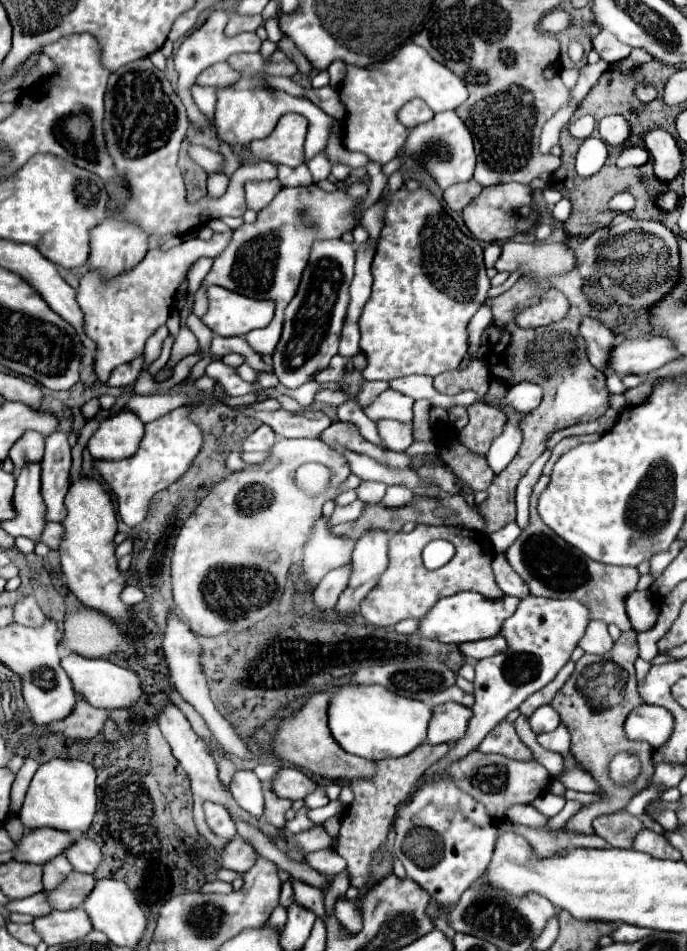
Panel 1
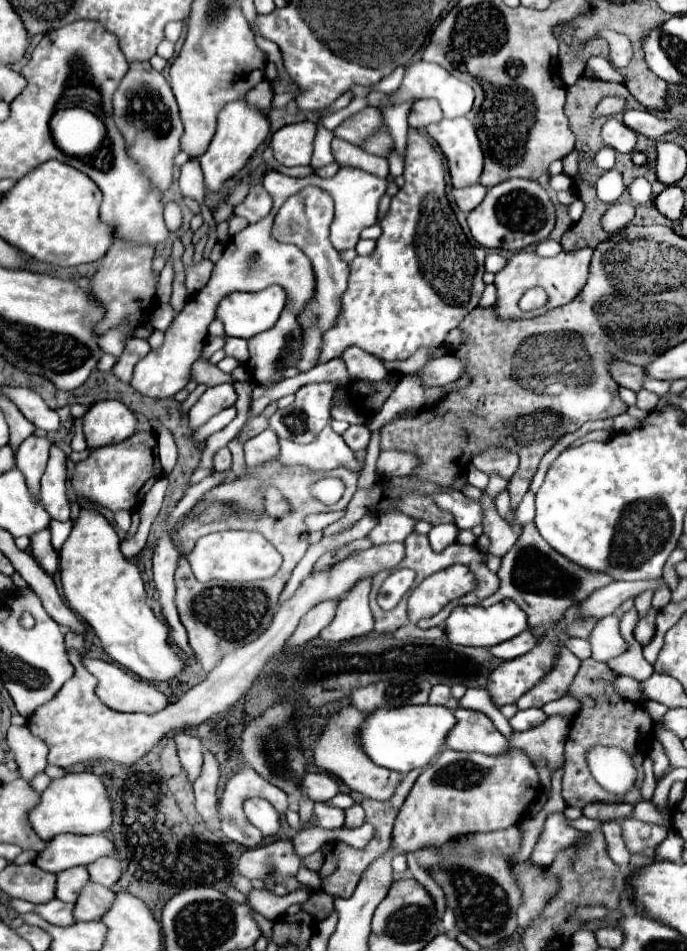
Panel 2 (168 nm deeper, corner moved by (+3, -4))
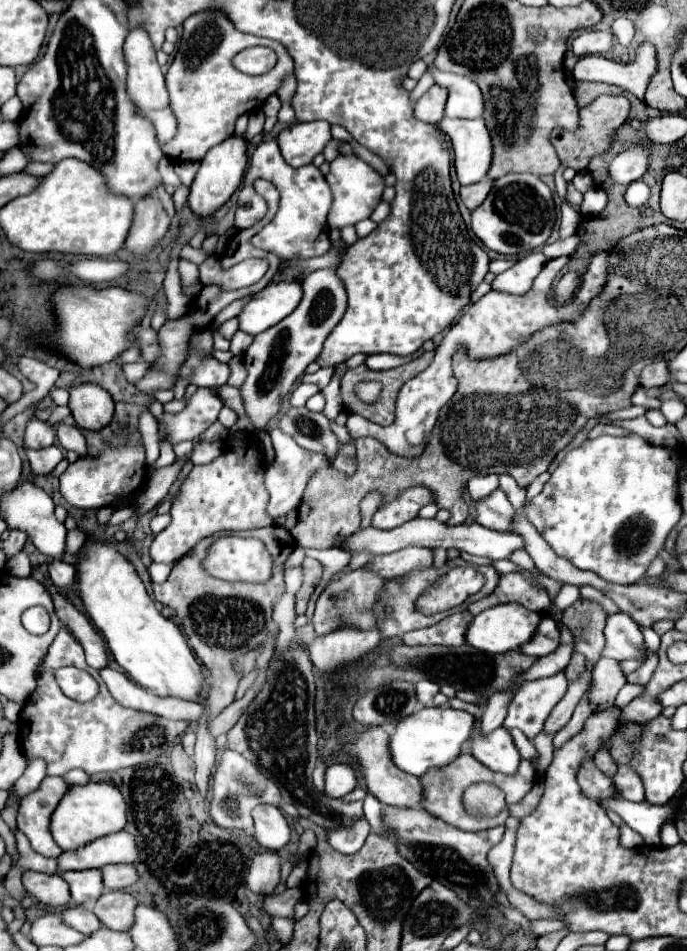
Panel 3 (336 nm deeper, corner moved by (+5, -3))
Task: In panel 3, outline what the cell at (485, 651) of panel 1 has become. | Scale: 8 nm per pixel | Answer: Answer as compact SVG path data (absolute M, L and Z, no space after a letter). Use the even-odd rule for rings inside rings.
M547 615L543 617L543 623L539 623L535 635L531 637L531 643L527 643L527 647L519 647L519 651L531 657L543 657L553 653L557 647L559 647L559 629L555 621Z

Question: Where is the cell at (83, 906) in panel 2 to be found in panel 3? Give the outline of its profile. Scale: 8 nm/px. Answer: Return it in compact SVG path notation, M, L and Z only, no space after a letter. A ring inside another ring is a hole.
M105 891L95 901L93 913L105 927L113 931L127 931L133 925L135 905L135 897L125 891Z

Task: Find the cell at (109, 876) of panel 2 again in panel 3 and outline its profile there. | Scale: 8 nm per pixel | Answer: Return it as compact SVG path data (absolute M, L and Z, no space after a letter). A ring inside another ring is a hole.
M125 863L107 865L101 869L101 875L103 875L103 885L107 889L125 889L139 879L137 869L133 865L125 865Z

